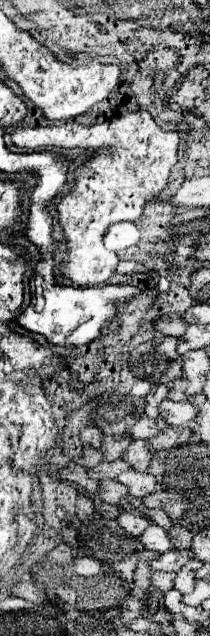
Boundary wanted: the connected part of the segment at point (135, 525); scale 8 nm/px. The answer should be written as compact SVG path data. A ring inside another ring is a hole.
M119 513L117 523L121 529L125 529L133 537L139 537L143 533L143 529L151 525L143 515L135 515L135 513Z

